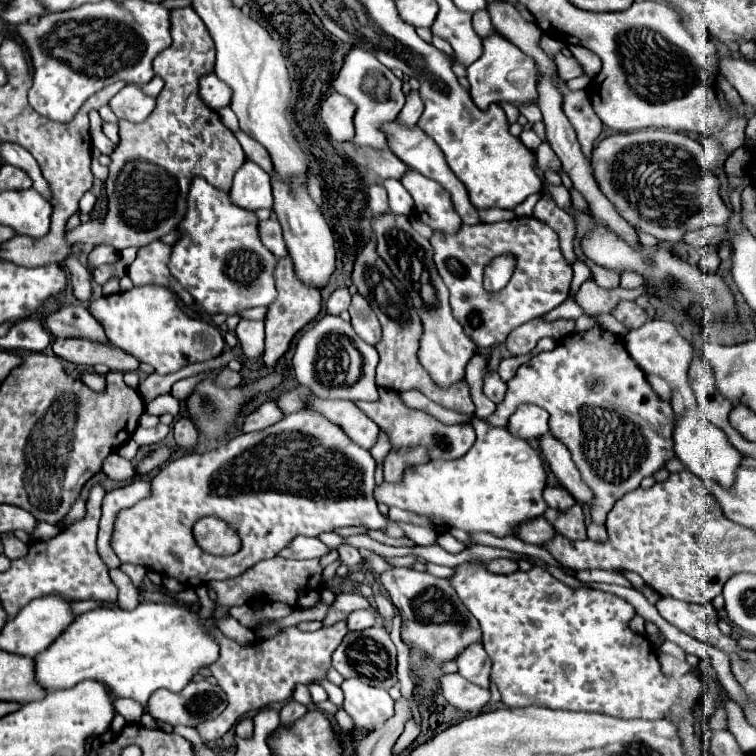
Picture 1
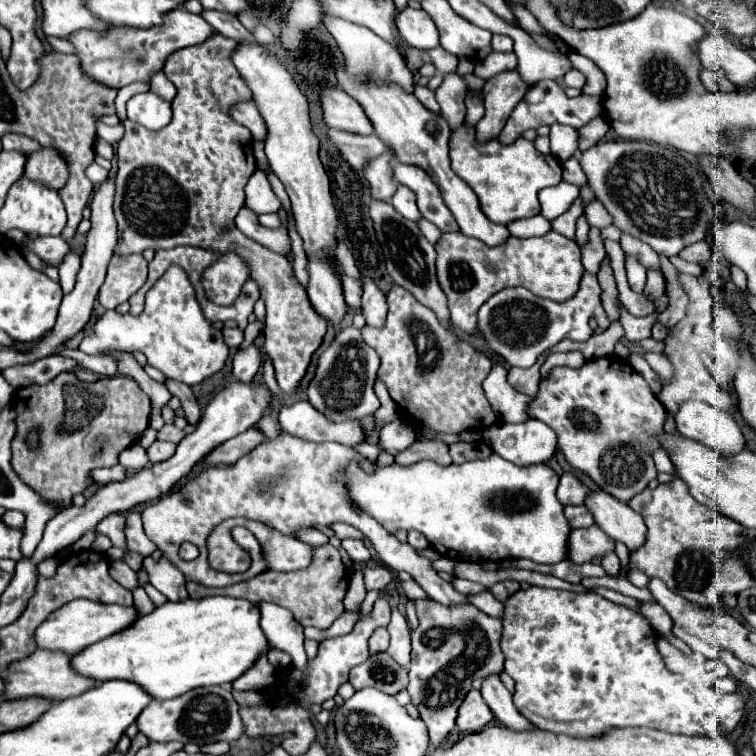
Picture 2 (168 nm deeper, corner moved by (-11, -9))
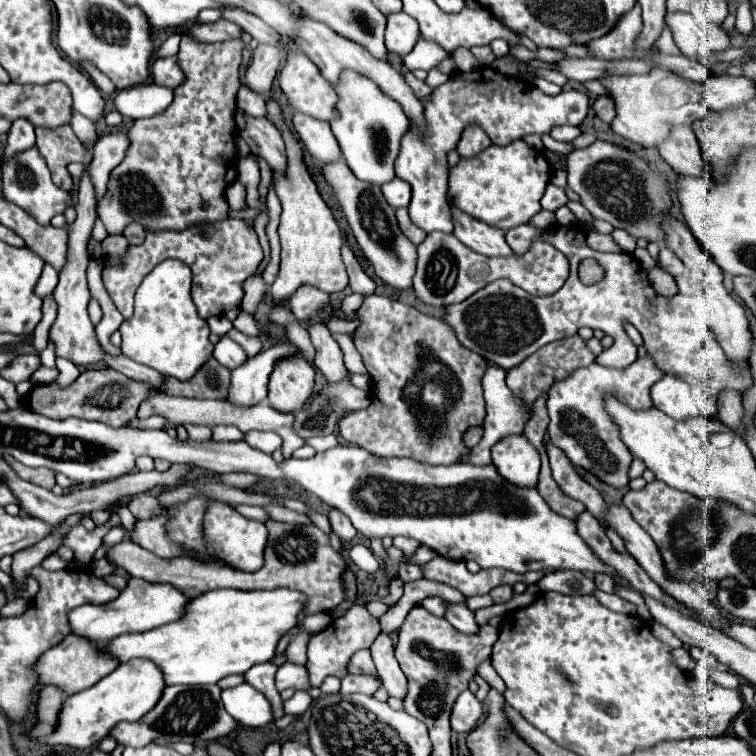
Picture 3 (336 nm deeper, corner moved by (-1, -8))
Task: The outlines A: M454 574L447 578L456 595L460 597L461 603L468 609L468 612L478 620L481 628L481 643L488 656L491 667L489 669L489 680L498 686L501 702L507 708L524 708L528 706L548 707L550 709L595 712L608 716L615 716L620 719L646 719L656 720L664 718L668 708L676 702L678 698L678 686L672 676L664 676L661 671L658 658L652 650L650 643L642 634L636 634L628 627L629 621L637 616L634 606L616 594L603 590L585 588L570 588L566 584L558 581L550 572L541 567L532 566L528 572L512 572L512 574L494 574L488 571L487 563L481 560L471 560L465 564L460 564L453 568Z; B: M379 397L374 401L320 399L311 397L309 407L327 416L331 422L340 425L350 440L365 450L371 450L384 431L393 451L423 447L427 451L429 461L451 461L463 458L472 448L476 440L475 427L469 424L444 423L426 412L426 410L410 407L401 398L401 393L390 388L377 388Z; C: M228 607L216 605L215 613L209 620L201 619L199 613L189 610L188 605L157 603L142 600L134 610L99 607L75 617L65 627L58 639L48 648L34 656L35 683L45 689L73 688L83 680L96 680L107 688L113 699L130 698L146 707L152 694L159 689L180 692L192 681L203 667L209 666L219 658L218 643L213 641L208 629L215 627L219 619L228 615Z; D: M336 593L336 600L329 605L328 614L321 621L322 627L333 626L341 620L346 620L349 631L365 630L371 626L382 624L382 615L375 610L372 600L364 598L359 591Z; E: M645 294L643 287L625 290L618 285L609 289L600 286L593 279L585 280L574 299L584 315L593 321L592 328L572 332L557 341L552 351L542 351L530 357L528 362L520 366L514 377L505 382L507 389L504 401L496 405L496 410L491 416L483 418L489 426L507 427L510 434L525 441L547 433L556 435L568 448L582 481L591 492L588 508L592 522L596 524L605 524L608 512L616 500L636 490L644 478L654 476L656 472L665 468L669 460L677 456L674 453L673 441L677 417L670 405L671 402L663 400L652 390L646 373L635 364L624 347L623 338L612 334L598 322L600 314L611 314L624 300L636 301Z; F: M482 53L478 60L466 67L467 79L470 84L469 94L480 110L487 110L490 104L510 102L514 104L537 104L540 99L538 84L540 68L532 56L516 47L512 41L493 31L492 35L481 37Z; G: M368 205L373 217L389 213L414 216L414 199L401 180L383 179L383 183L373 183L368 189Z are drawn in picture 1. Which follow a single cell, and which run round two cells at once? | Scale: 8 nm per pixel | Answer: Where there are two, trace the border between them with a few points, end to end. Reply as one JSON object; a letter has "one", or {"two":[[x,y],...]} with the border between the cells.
{"A":"one","B":{"two":[[353,401],[367,415],[381,430]]},"C":"one","D":{"two":[[346,619],[354,610],[367,609],[372,612],[378,623]]},"E":{"two":[[507,426],[507,418],[522,403],[528,402],[539,405],[548,414],[549,432]]},"F":"one","G":{"two":[[383,183],[383,187],[386,190],[387,204],[391,212]]}}

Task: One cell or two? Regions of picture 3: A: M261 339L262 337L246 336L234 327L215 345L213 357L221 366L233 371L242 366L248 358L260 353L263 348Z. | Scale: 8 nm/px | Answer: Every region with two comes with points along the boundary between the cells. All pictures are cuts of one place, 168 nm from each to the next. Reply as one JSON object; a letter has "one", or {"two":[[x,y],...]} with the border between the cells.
{"A":{"two":[[226,335],[236,341],[248,357]]}}

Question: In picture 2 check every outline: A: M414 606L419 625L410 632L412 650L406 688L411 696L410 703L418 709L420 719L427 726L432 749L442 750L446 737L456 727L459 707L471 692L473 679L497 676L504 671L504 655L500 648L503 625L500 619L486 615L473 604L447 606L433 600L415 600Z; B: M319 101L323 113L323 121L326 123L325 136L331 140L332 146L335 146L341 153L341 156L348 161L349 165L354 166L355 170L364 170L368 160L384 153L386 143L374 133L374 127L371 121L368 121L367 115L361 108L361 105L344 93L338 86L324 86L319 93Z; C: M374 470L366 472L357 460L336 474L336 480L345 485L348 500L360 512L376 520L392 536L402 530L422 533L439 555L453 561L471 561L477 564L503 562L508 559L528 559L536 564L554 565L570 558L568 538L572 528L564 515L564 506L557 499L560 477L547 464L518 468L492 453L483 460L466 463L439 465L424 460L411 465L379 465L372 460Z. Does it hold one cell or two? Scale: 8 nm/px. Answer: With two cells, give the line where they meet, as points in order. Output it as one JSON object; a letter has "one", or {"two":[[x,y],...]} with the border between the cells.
{"A":"one","B":{"two":[[327,126],[330,125],[350,132],[373,132]]},"C":"one"}

